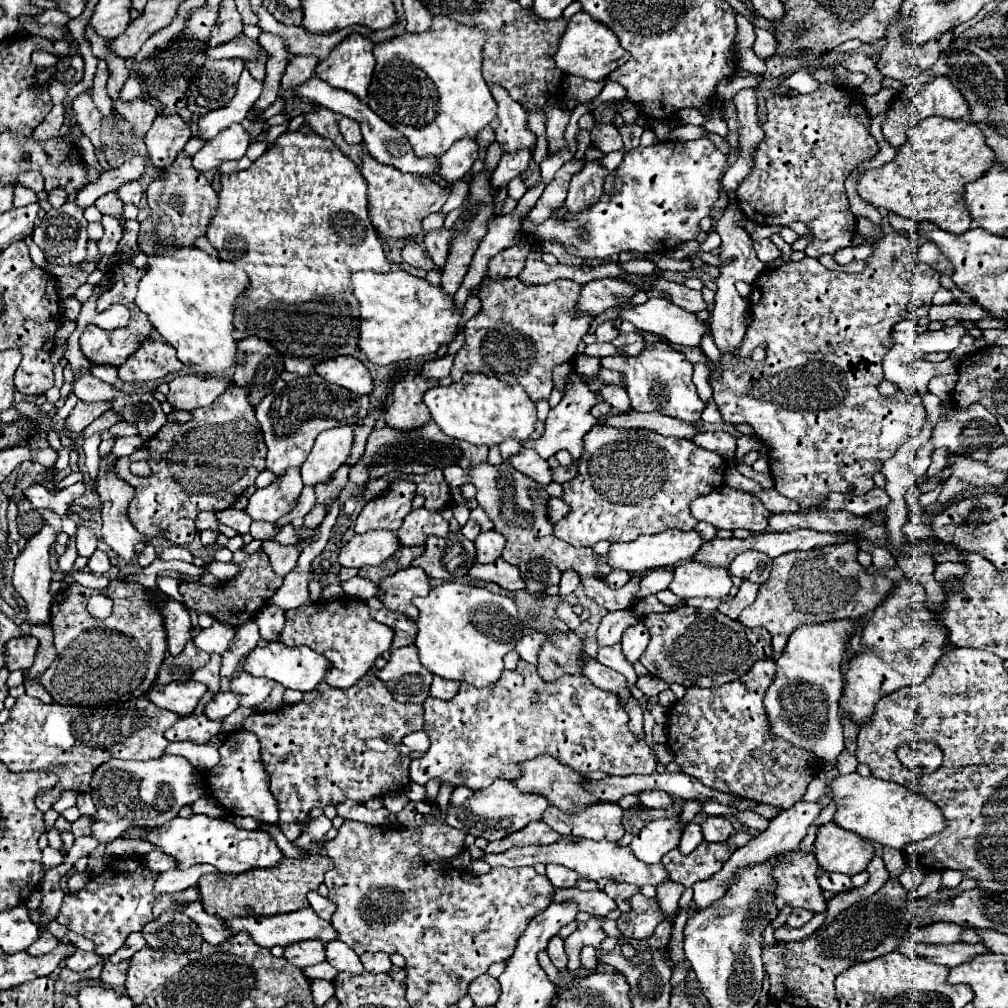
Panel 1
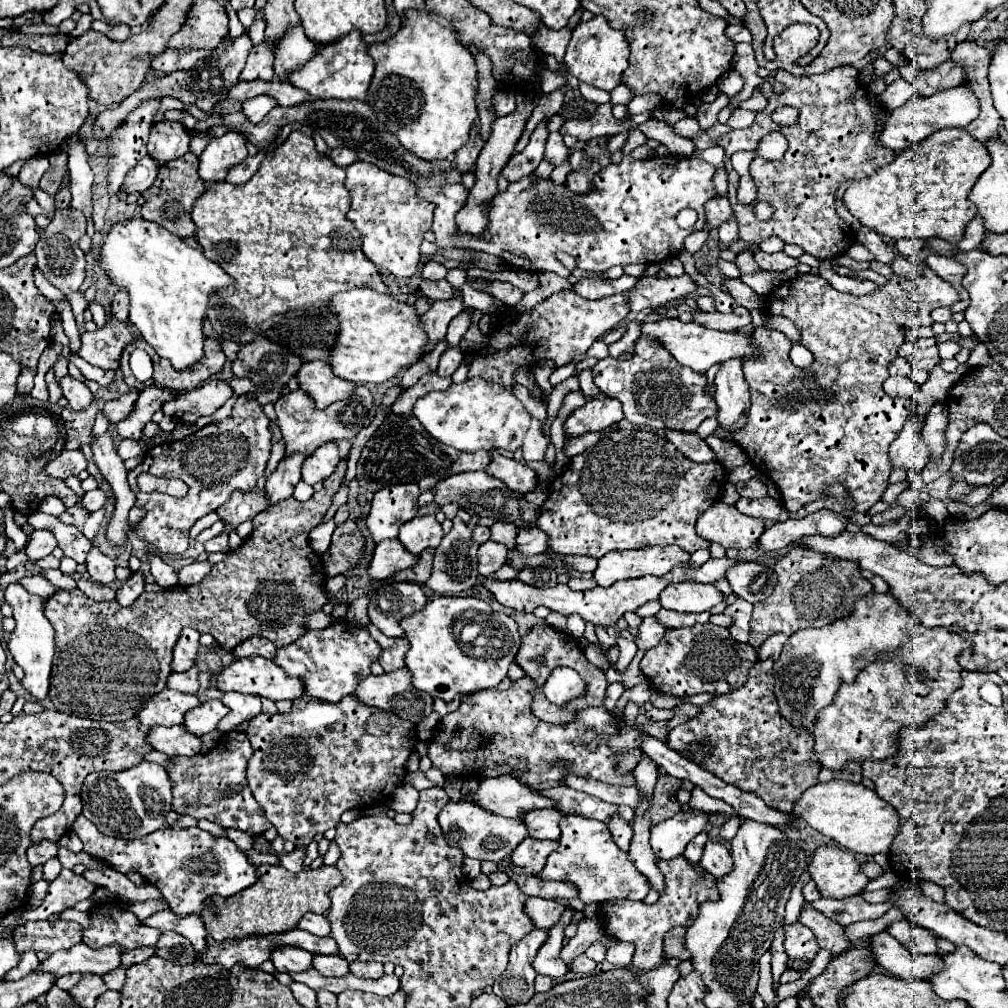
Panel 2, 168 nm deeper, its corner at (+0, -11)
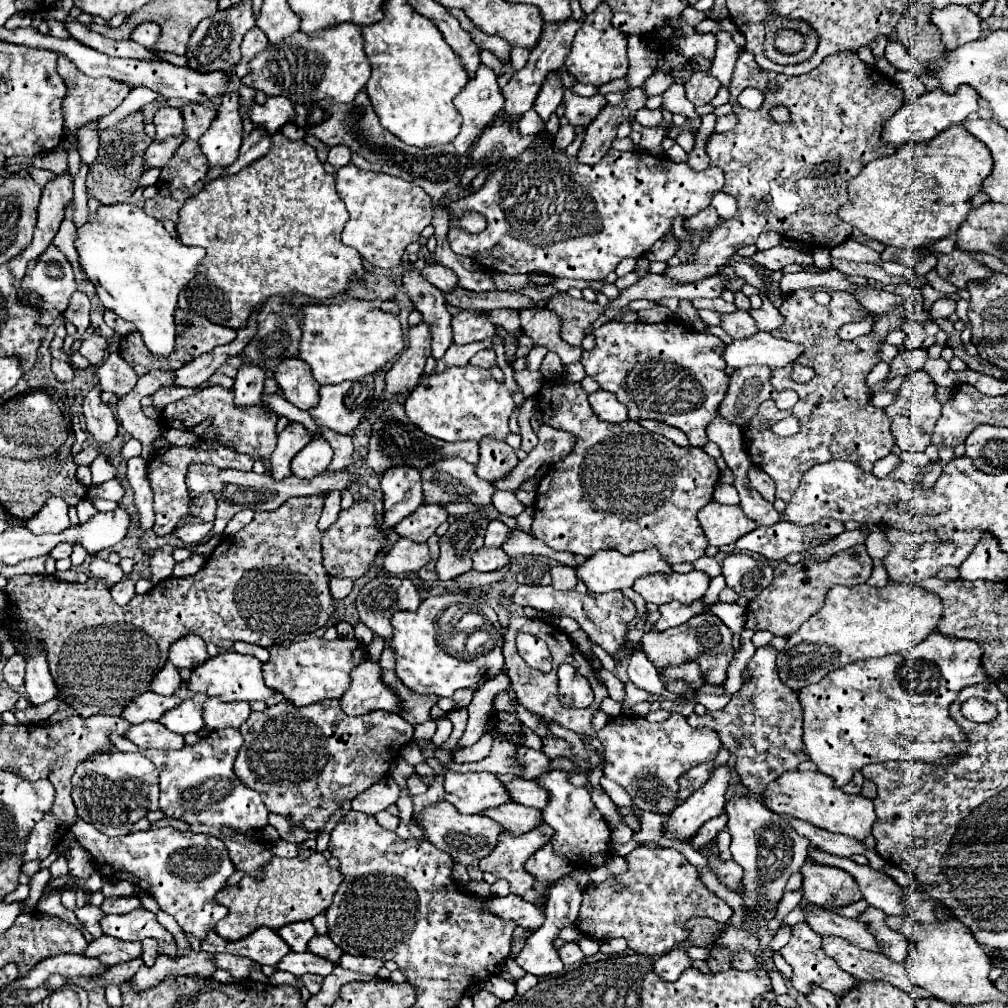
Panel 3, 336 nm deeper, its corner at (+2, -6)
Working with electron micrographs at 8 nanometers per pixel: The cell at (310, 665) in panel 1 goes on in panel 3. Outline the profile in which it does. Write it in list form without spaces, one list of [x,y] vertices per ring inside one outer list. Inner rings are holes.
[[[224,652],[214,658],[208,658],[204,664],[200,664],[188,682],[190,690],[204,692],[208,696],[220,696],[222,700],[268,700],[276,694],[274,688],[268,688],[264,682],[262,662],[256,656],[244,656],[238,652]]]

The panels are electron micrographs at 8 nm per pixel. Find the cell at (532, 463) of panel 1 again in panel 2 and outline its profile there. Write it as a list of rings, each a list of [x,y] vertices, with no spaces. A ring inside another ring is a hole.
[[[492,451],[492,461],[486,467],[486,473],[500,479],[512,491],[528,493],[536,485],[536,473],[530,467],[522,465],[516,459],[508,459],[498,451]]]

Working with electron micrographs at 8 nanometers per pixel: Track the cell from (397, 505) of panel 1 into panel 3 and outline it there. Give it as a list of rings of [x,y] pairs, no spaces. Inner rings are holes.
[[[392,468],[392,472],[384,472],[380,488],[384,494],[384,528],[394,528],[422,504],[420,472],[414,468]]]

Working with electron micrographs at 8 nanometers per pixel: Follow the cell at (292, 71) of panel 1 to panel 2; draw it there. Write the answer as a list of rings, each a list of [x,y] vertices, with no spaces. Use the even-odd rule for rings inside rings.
[[[294,25],[294,29],[288,29],[278,41],[276,41],[276,61],[274,61],[274,73],[284,79],[290,71],[298,69],[306,61],[310,61],[316,55],[316,43],[312,43],[306,35],[302,25]]]

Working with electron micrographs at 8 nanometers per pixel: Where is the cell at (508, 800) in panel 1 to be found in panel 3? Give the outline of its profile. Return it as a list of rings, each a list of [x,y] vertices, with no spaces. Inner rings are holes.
[[[436,802],[430,808],[426,808],[420,814],[420,824],[424,828],[426,838],[436,848],[442,848],[444,852],[448,852],[452,856],[452,860],[458,862],[458,864],[462,864],[462,866],[476,864],[480,858],[488,856],[492,852],[492,848],[500,842],[500,834],[504,832],[502,824],[498,824],[496,820],[492,820],[488,816],[482,816],[482,814],[478,814],[478,816],[460,814],[448,802]]]

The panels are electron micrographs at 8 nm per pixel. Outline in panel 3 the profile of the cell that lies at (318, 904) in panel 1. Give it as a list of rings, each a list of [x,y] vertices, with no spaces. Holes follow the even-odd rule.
[[[308,920],[308,922],[294,922],[294,924],[288,924],[288,926],[280,928],[278,934],[284,938],[284,942],[286,942],[292,950],[304,952],[308,940],[316,934],[316,928],[312,926],[310,920]]]

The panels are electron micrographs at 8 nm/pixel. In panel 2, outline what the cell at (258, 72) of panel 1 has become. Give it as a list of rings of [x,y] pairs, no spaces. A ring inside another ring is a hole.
[[[260,43],[250,49],[250,55],[248,55],[244,71],[240,73],[240,79],[242,81],[254,81],[254,79],[270,81],[274,75],[272,63],[274,63],[272,49],[268,47],[268,43]]]

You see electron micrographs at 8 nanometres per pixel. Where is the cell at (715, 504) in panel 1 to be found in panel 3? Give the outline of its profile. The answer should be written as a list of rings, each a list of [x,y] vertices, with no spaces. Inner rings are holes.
[[[708,502],[700,512],[698,520],[706,532],[706,538],[712,546],[736,544],[736,540],[752,532],[758,524],[750,520],[740,506],[724,506],[718,502]]]

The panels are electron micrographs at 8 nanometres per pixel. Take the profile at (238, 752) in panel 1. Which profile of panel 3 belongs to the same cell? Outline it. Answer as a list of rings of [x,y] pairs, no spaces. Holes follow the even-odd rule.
[[[224,728],[210,732],[208,738],[202,738],[194,746],[184,746],[182,750],[146,750],[146,758],[150,758],[160,772],[160,810],[164,810],[168,818],[186,820],[192,832],[204,832],[210,836],[220,836],[224,828],[230,828],[236,834],[264,828],[268,824],[268,810],[260,800],[260,794],[252,788],[246,788],[234,774],[234,760],[242,742],[242,734],[236,728]]]

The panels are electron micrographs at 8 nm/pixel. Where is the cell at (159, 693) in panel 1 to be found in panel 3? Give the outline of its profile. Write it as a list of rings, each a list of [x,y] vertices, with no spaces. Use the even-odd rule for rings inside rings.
[[[144,692],[132,704],[128,704],[122,712],[122,718],[130,720],[130,724],[142,724],[146,720],[160,720],[168,710],[182,704],[178,696],[162,696],[156,692]]]

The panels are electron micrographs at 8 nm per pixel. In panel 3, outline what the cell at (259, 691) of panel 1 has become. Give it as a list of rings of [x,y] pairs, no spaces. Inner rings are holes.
[[[212,696],[204,704],[204,722],[208,730],[222,728],[240,728],[250,716],[250,702],[222,702],[218,696]]]

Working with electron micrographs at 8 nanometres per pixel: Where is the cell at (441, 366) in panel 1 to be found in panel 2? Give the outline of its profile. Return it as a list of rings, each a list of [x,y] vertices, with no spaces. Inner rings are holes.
[[[448,347],[442,355],[440,355],[440,365],[438,365],[438,375],[442,377],[448,377],[456,371],[456,367],[462,363],[464,359],[464,353],[460,351],[460,347]]]

